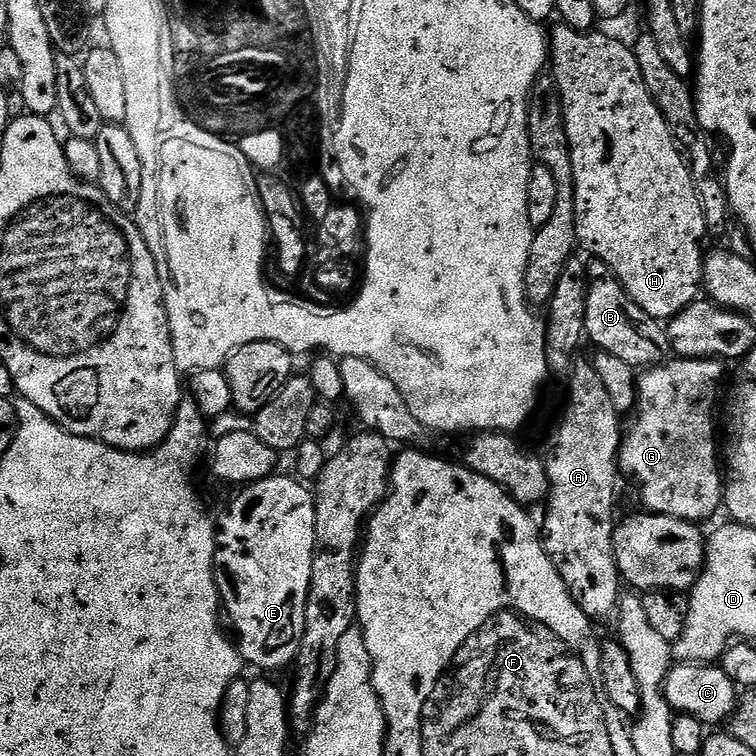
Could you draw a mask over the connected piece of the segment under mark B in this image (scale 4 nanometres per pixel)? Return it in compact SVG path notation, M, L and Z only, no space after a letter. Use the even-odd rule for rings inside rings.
M592 258L587 261L587 265L585 337L588 340L592 339L599 351L614 354L614 358L622 358L622 362L637 370L654 368L669 359L673 355L673 350L665 325L646 314L642 306L638 306L629 298L622 282L610 270L610 266L606 266L606 262Z

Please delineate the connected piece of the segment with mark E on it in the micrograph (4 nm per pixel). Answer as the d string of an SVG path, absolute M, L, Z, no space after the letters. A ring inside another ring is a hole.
M273 474L256 483L241 487L232 505L218 520L214 578L220 591L223 611L236 627L240 658L245 665L265 668L272 674L275 668L293 663L300 649L306 626L306 598L310 590L310 574L316 557L316 497L311 487L291 475Z

